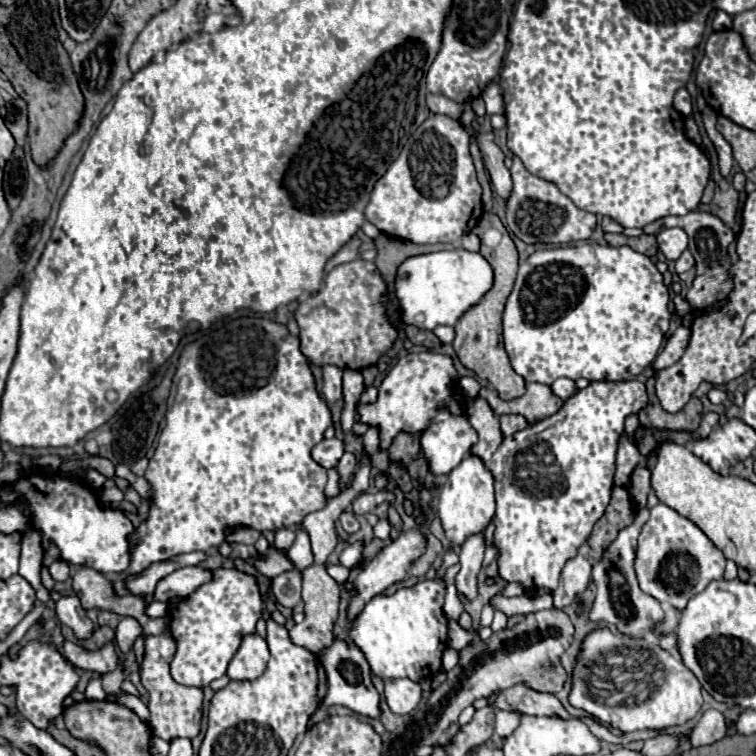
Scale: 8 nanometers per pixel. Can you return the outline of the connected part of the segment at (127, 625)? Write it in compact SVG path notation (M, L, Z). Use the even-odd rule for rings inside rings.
M124 617L124 619L120 621L118 629L116 629L116 643L118 643L120 651L122 651L122 653L130 651L132 645L134 645L134 641L136 641L140 635L144 635L142 625L140 625L134 617Z

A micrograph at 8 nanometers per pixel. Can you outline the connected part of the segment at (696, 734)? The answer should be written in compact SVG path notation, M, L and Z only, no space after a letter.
M708 709L704 711L702 719L696 723L696 727L690 731L688 741L692 747L702 747L702 745L710 745L718 739L722 739L726 735L726 723L720 711L716 709Z

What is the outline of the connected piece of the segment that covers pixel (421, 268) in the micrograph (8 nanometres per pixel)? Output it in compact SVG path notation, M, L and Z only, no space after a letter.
M466 249L440 251L410 257L400 265L396 275L396 297L402 305L404 323L432 331L436 325L454 325L490 291L492 283L492 267L480 253L470 253Z

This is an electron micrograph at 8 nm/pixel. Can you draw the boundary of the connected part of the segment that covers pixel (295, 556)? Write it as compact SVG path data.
M302 527L296 531L296 541L288 549L288 557L292 559L292 563L300 571L306 569L306 567L310 567L314 563L314 555L312 555L312 549L310 549L310 539L308 539L308 533Z

